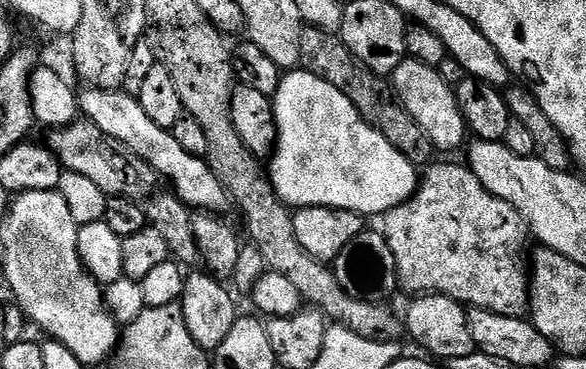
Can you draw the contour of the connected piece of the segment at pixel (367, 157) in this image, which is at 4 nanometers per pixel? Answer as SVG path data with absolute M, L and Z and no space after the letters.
M295 68L281 75L272 101L278 125L278 145L269 159L268 173L279 200L287 206L330 206L334 210L354 210L363 216L381 216L409 200L418 189L420 174L414 163L392 148L392 144L388 144L380 132L376 132L363 120L352 100L348 100L340 88L332 88L332 84L320 76Z

